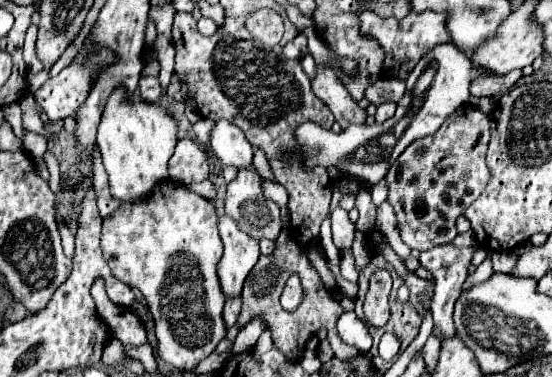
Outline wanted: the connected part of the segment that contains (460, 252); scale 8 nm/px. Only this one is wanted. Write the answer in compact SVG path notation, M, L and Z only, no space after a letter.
M446 243L442 247L434 247L430 251L420 253L420 265L424 269L428 269L434 275L434 281L436 281L436 291L434 291L434 297L432 297L430 311L432 311L434 325L442 333L442 341L456 337L456 327L454 327L454 321L452 321L452 309L454 309L454 301L458 299L462 285L468 277L468 267L470 267L476 251L478 251L478 247L454 247L452 243Z

